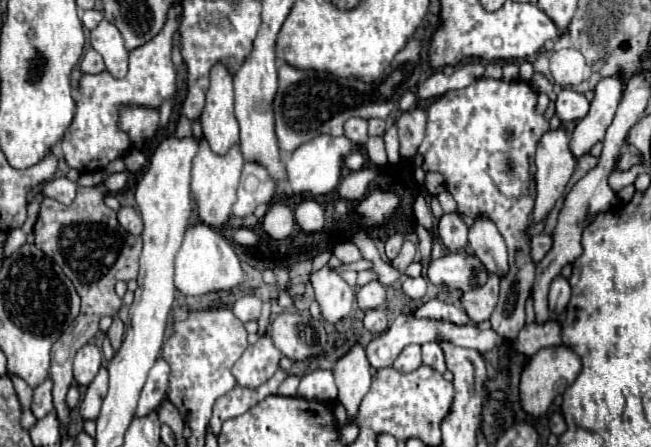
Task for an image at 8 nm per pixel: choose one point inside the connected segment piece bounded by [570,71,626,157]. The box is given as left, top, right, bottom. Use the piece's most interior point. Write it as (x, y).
(608, 92)

